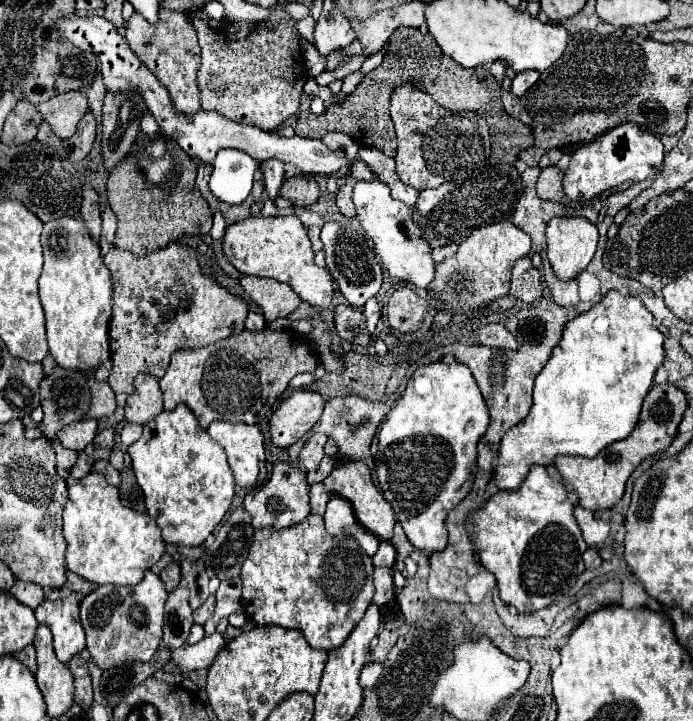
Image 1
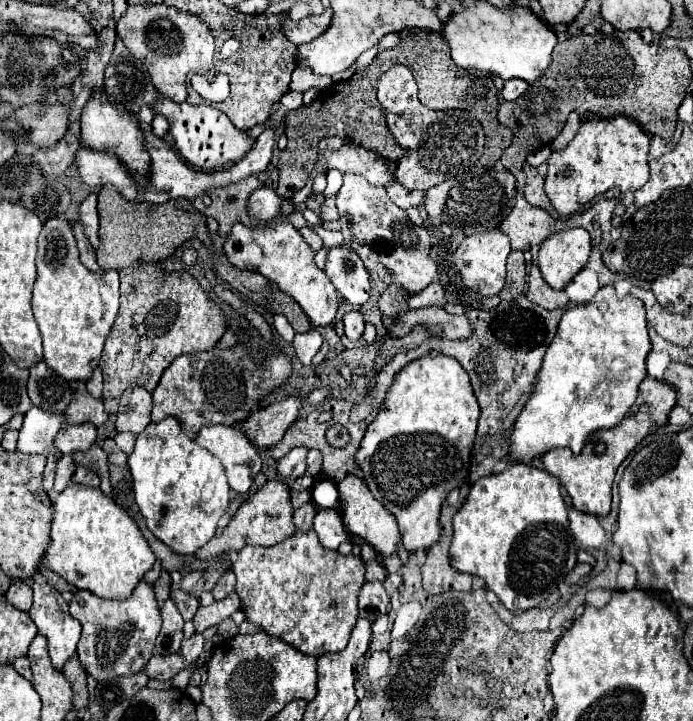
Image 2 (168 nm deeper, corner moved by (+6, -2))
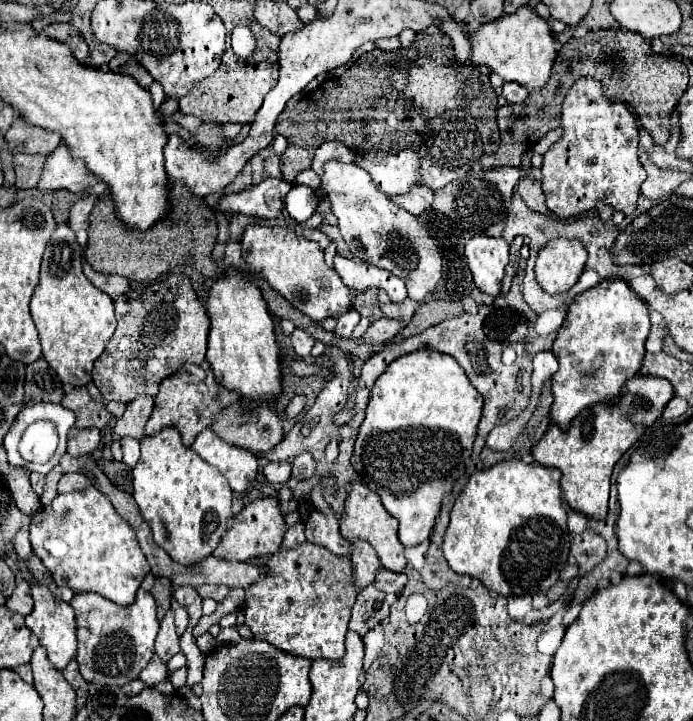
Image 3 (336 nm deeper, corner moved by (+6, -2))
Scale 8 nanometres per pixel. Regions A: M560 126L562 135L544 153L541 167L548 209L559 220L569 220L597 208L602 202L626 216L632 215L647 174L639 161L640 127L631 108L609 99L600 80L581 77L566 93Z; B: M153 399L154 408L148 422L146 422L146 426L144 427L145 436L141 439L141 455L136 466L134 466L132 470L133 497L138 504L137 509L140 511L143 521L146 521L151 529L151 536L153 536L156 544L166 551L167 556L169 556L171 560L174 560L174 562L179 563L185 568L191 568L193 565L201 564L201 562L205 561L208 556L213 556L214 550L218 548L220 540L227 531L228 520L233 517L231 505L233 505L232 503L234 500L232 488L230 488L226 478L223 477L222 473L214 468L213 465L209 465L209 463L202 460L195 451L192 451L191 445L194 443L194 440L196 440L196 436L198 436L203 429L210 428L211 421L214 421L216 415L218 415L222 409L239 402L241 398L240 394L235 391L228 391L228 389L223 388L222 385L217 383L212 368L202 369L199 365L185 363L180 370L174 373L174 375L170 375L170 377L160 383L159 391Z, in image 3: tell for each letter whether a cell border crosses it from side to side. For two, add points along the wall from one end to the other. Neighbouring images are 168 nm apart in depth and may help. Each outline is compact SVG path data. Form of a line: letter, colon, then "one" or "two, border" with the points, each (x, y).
A: one
B: two, border (145, 436), (151, 436), (166, 426), (173, 426), (179, 432), (181, 441), (190, 447)

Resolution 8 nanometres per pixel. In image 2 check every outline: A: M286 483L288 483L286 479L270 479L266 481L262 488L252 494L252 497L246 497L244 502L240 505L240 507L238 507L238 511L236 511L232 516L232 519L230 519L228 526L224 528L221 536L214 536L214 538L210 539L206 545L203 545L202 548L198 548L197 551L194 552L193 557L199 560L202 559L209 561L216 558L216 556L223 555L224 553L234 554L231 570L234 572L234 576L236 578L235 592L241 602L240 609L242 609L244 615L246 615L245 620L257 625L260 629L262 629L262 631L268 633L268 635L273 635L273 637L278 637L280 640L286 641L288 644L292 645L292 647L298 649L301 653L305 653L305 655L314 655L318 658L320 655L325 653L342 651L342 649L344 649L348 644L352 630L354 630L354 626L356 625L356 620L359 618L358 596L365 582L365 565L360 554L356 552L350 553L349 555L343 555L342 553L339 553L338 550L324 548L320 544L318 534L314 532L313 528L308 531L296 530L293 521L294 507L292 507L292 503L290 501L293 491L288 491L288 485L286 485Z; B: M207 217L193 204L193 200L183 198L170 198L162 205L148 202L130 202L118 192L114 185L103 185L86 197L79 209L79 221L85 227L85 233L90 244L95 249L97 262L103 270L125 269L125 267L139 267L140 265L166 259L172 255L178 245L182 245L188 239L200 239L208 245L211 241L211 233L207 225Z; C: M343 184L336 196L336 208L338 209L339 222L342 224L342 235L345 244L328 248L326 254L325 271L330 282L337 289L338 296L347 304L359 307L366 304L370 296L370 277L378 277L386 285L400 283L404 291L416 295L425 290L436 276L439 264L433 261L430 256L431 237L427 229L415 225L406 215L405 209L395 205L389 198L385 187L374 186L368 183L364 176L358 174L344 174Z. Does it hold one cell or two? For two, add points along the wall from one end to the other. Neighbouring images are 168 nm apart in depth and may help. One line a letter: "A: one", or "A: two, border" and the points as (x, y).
A: two, border (297, 530), (269, 546), (246, 544), (233, 553)
B: two, border (97, 193), (99, 244), (96, 250)
C: two, border (344, 244), (349, 246), (358, 255), (368, 273)

